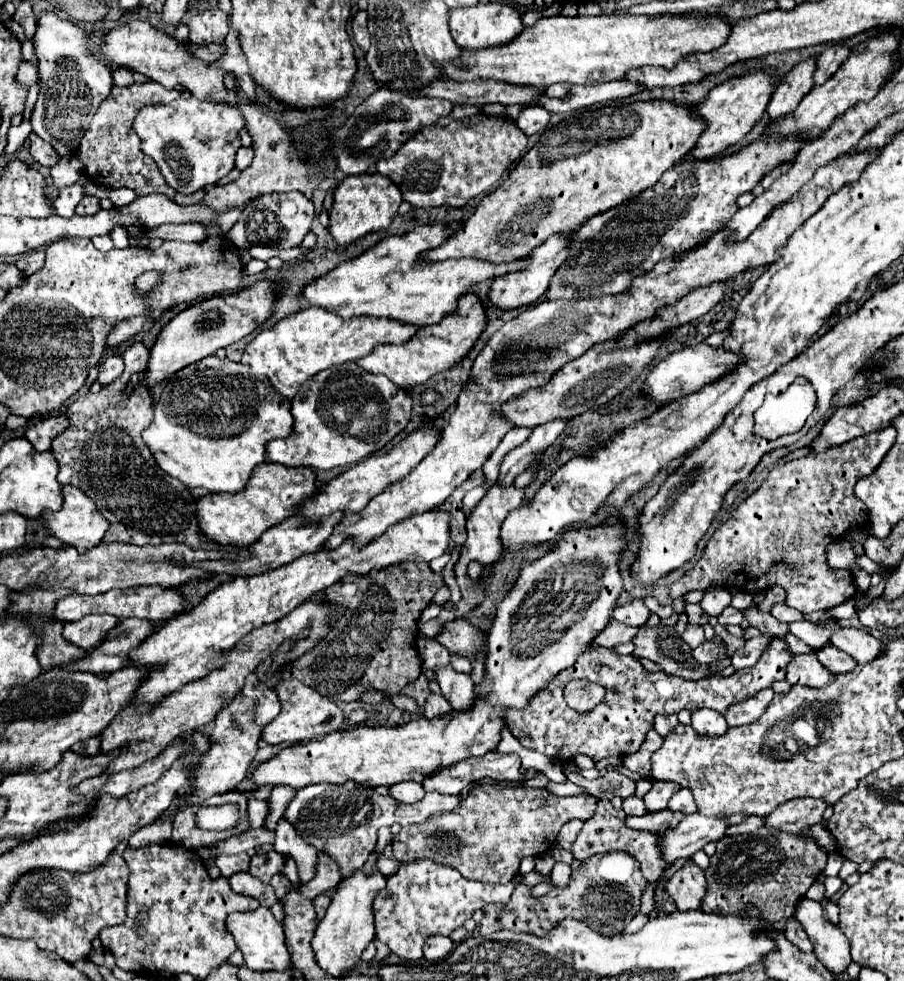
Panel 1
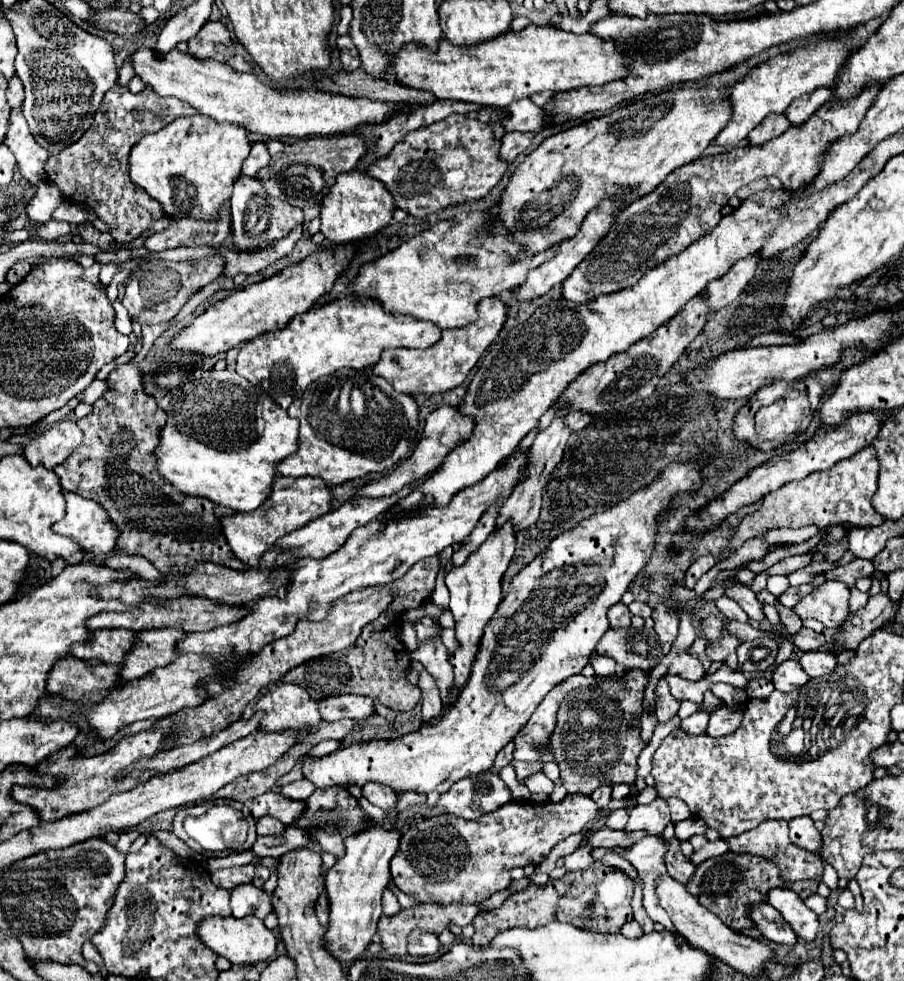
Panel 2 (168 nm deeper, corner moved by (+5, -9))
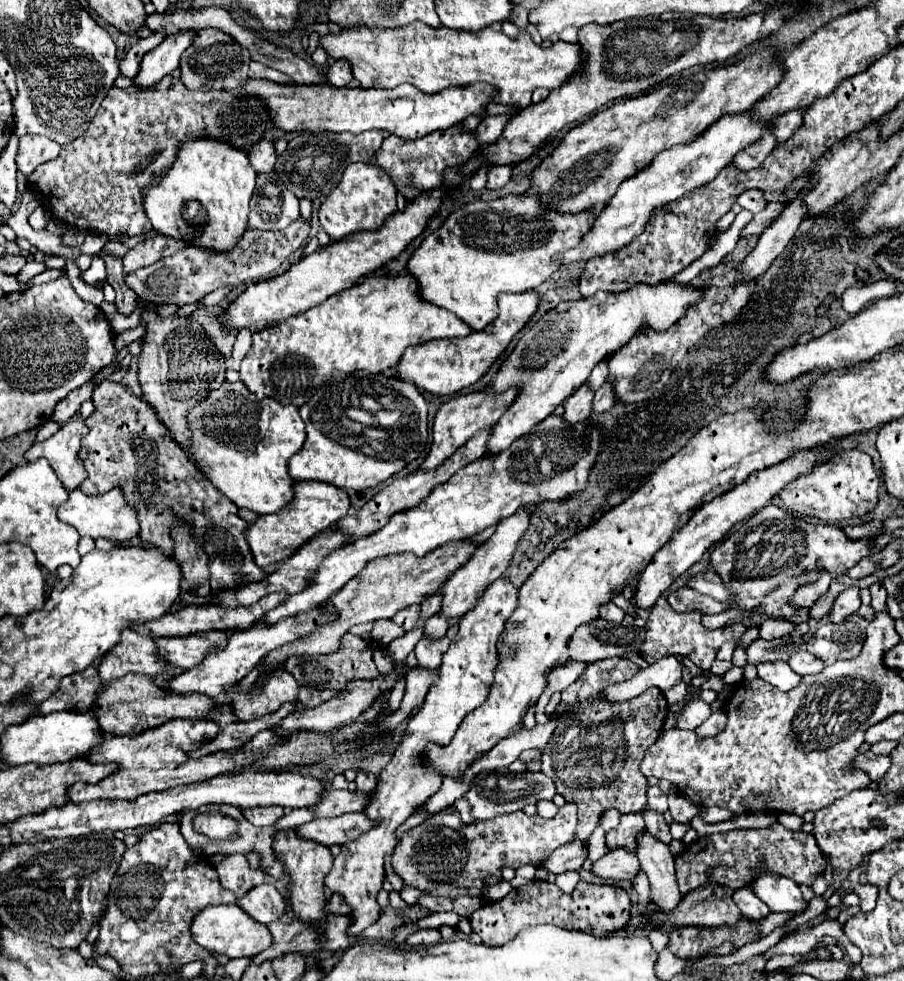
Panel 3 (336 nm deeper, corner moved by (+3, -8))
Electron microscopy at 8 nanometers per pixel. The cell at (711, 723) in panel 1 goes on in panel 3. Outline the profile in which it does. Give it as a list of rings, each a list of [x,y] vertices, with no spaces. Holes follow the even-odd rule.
[[[694,699],[678,715],[676,727],[678,729],[696,729],[698,725],[702,725],[710,717],[710,713],[712,711],[710,711],[710,705],[708,703],[704,703],[702,699]]]

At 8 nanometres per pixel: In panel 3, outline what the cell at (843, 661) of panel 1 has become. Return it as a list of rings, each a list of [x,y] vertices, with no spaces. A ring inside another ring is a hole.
[[[798,649],[796,653],[790,655],[788,665],[794,669],[794,673],[798,675],[816,675],[824,669],[822,661],[816,659],[814,655],[810,655],[806,649]]]

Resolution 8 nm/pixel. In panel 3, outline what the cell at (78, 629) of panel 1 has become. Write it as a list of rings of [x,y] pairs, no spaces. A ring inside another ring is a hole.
[[[132,629],[122,631],[120,643],[104,655],[100,663],[100,677],[104,683],[116,681],[128,673],[156,677],[166,673],[166,659],[160,657],[152,637],[138,635]]]

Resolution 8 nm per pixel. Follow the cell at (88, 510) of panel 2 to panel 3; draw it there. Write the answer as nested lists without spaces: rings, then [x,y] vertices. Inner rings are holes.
[[[120,487],[110,489],[106,493],[100,495],[86,495],[80,489],[70,491],[66,503],[62,503],[58,507],[58,519],[76,527],[76,531],[80,535],[88,535],[92,539],[104,537],[110,539],[112,543],[124,543],[130,541],[132,537],[138,535],[138,509],[134,509],[134,505],[128,505],[124,499],[124,491]]]

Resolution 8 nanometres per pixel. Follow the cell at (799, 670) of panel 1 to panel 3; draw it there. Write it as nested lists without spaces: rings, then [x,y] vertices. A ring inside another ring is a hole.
[[[766,661],[758,665],[758,677],[766,683],[774,685],[776,689],[790,691],[800,683],[800,675],[796,675],[786,661]]]

